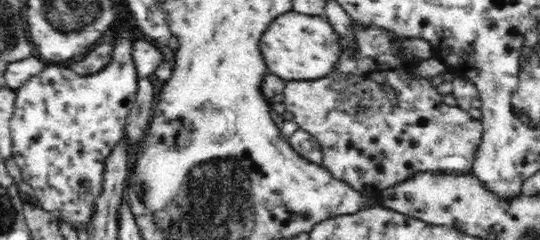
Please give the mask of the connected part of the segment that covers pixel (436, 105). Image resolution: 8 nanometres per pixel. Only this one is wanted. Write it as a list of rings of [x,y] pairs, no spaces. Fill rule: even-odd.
[[[350,17],[348,28],[350,28],[350,36],[338,34],[336,38],[338,52],[336,53],[336,64],[333,66],[333,69],[330,69],[323,77],[318,77],[314,80],[285,82],[280,96],[285,109],[293,113],[298,129],[307,131],[320,145],[323,154],[323,166],[333,174],[333,177],[346,181],[355,186],[355,189],[367,190],[367,192],[380,192],[385,189],[394,188],[395,185],[405,183],[405,181],[410,180],[411,177],[417,176],[419,173],[444,173],[445,175],[453,175],[455,177],[470,175],[477,146],[482,140],[482,121],[471,116],[466,109],[455,105],[447,105],[445,97],[437,91],[437,85],[433,83],[432,77],[423,77],[419,73],[419,63],[426,57],[417,57],[415,54],[409,53],[407,44],[409,44],[411,38],[401,36],[395,30],[380,26],[375,24],[375,22],[363,24],[363,22],[355,20],[354,17]]]

